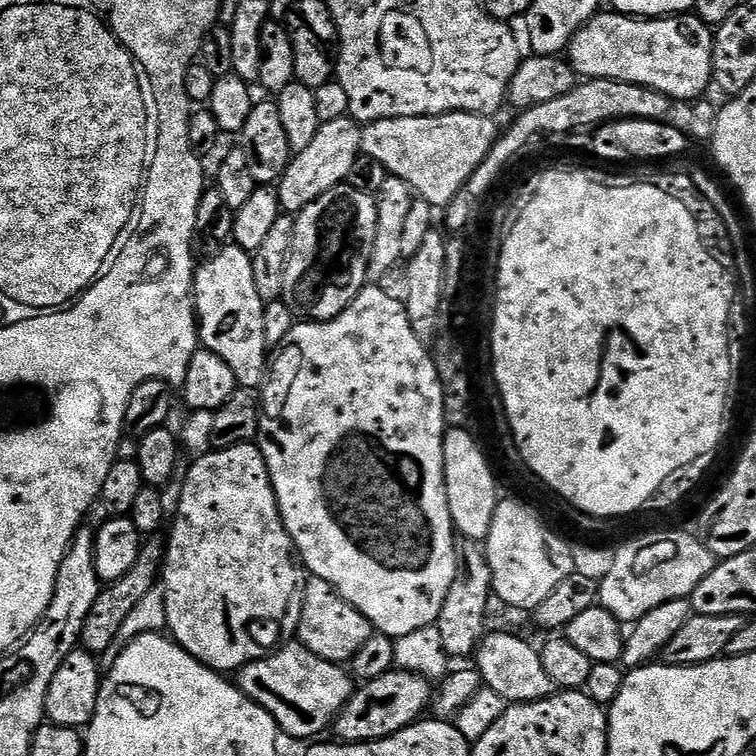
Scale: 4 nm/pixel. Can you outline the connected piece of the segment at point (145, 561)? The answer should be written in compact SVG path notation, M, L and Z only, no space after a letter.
M160 534L149 535L140 545L140 553L134 566L130 566L130 570L126 570L126 574L122 574L122 578L105 583L101 587L98 598L94 598L94 606L90 606L90 614L86 614L86 622L82 626L80 644L83 651L93 654L101 654L106 651L118 630L121 629L122 622L129 617L130 610L133 610L150 589L155 587L164 566L165 551L165 537Z

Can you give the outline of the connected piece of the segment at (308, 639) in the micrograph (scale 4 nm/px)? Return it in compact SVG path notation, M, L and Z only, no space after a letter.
M309 575L307 579L308 581L305 584L303 581L302 595L298 600L298 608L300 604L299 643L314 654L318 654L318 658L329 660L331 664L347 665L354 658L354 654L358 654L358 650L362 650L362 646L366 646L366 642L374 635L373 626L362 613L354 610L354 606L350 606L350 602L343 600L325 580L313 575Z

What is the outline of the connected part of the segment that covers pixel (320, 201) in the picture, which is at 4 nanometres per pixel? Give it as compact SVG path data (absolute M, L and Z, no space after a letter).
M346 182L339 184L303 208L295 222L280 299L301 321L333 320L366 286L368 258L378 230L375 195L354 190Z

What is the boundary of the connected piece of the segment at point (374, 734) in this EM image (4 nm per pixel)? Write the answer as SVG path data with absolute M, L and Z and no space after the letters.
M393 670L382 674L382 678L374 678L361 683L353 691L352 696L345 704L344 708L336 715L334 729L341 741L346 744L365 744L371 740L381 740L406 726L416 723L429 711L430 705L434 700L434 688L428 677L420 676L417 672L405 672L403 670Z

